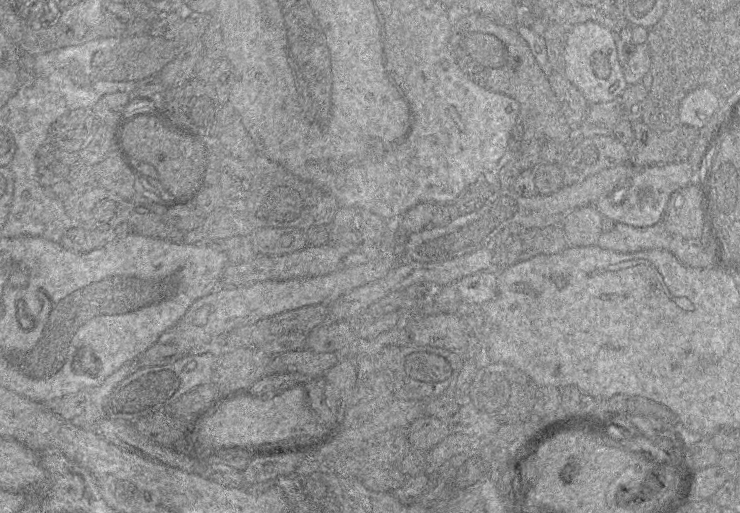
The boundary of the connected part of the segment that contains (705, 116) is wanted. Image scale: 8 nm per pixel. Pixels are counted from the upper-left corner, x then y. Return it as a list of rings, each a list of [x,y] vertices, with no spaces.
[[[707,86],[689,92],[679,105],[679,123],[703,128],[721,106],[722,100]]]

